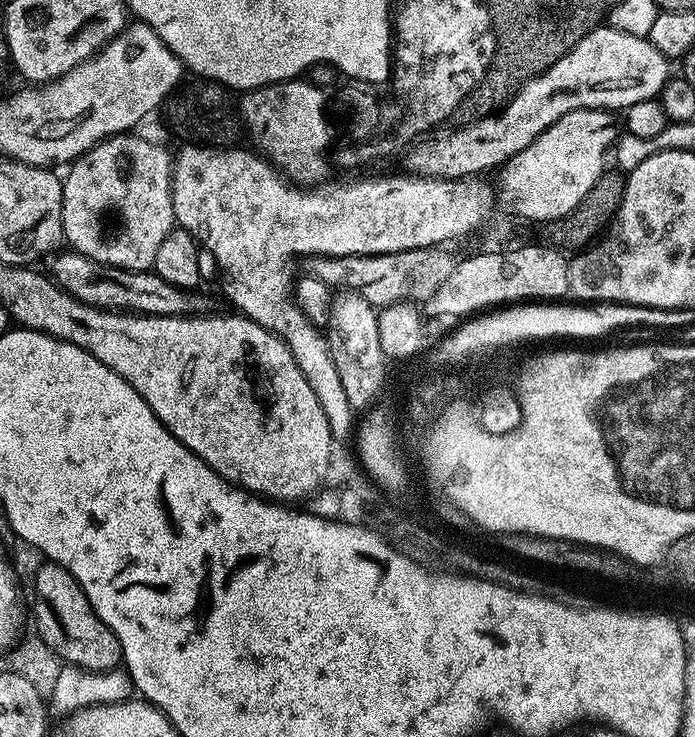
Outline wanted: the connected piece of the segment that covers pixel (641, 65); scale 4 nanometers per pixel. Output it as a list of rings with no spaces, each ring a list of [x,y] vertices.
[[[616,28],[612,32],[595,32],[595,35],[588,37],[583,44],[580,44],[572,56],[561,60],[560,64],[552,62],[545,70],[544,79],[528,84],[515,104],[500,115],[500,120],[488,120],[487,123],[481,123],[477,128],[471,128],[469,131],[456,135],[455,139],[440,141],[437,150],[432,152],[431,168],[451,172],[454,178],[461,178],[461,176],[468,178],[471,177],[474,169],[480,168],[480,165],[503,160],[507,153],[515,152],[517,148],[524,148],[528,140],[534,142],[552,123],[562,118],[568,111],[578,108],[626,110],[632,104],[643,100],[657,99],[670,79],[668,65],[670,65],[668,56],[653,45],[648,38],[622,33]]]

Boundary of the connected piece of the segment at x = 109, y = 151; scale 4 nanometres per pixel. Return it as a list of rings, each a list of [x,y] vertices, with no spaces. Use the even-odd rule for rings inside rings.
[[[121,134],[109,136],[106,140],[101,140],[95,144],[90,151],[82,153],[71,161],[68,173],[63,173],[62,183],[62,218],[64,219],[63,239],[69,240],[71,247],[80,252],[83,256],[89,256],[91,260],[97,260],[99,264],[108,264],[111,268],[125,268],[131,272],[146,272],[155,265],[158,246],[170,233],[174,231],[174,221],[178,216],[178,208],[174,203],[174,156],[168,153],[160,144],[155,144],[152,140],[147,140],[144,136],[132,136],[136,134]]]

